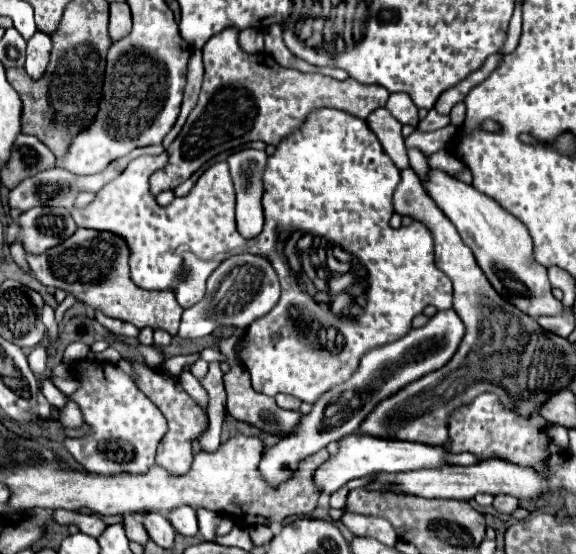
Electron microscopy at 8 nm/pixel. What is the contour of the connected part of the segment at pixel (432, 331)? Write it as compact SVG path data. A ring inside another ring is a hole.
M442 310L442 312L436 312L426 326L422 328L416 328L416 330L410 330L404 338L392 342L392 344L386 344L386 346L380 346L380 348L372 348L368 350L362 358L360 358L360 364L356 368L356 372L344 382L344 384L338 384L336 388L330 388L328 392L324 392L320 396L320 400L314 402L310 414L304 414L298 422L298 426L294 428L294 432L286 438L282 438L276 446L268 448L268 452L264 454L262 458L262 464L260 464L260 472L264 476L264 480L270 480L270 484L280 484L284 480L288 480L288 476L292 476L292 472L296 470L296 464L304 458L304 456L310 456L312 452L318 452L320 448L326 448L330 442L336 442L340 440L342 436L346 434L352 434L360 428L362 420L382 402L386 400L388 396L400 392L404 386L408 386L410 382L434 372L434 370L440 370L444 364L450 362L450 358L456 354L458 346L460 346L460 340L464 336L464 324L458 320L456 312L454 310Z

